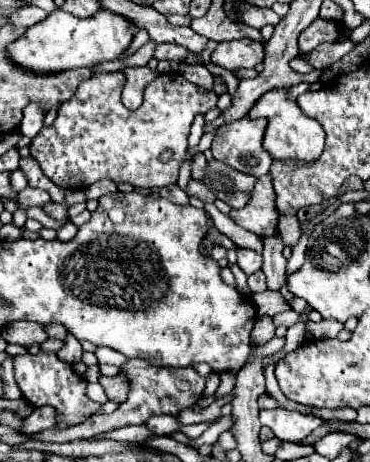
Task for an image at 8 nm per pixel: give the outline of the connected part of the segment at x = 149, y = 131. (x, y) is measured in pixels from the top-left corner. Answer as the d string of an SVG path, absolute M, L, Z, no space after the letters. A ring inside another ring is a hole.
M96 73L76 89L76 95L58 109L56 121L50 127L42 127L40 135L30 143L32 157L40 163L46 177L50 177L58 187L72 187L82 189L90 187L100 179L112 179L114 183L130 183L140 189L160 189L174 185L178 181L180 163L186 157L186 141L190 135L192 121L196 115L204 115L216 107L218 95L204 91L184 79L182 73L162 73L144 89L144 101L136 111L128 111L122 101L120 93L126 85L126 75L118 73ZM164 149L174 151L174 159L170 163L160 161L160 153Z

